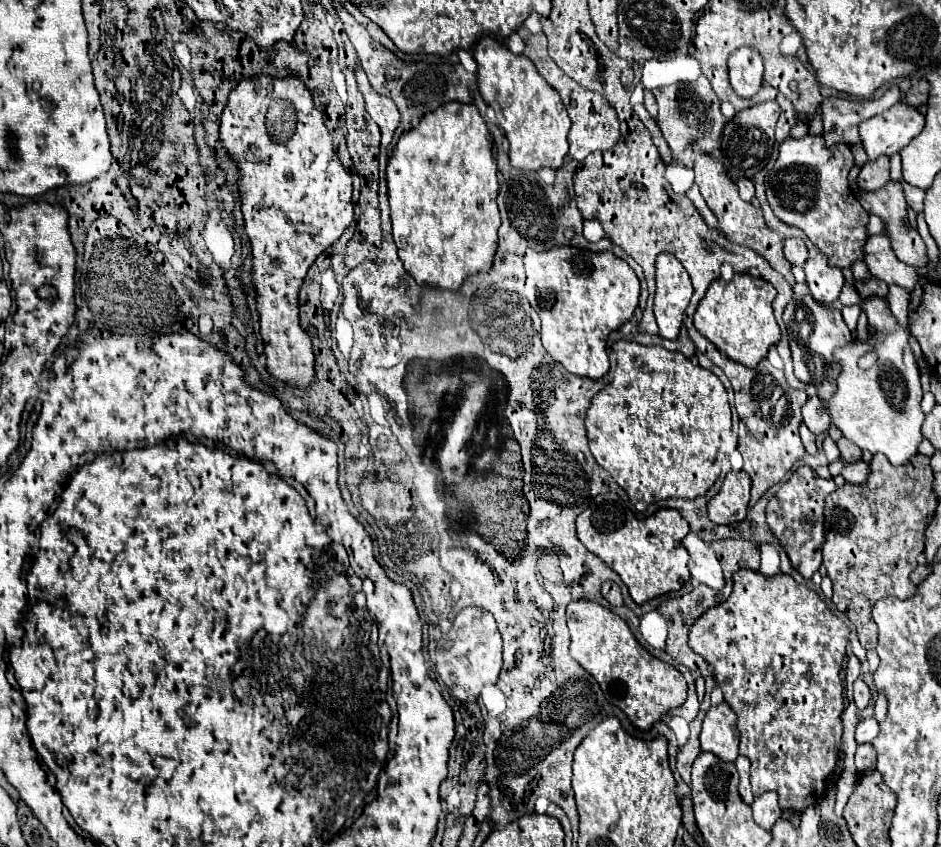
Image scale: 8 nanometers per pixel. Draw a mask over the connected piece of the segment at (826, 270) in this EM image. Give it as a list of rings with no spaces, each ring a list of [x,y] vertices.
[[[815,254],[805,262],[805,274],[807,274],[807,286],[813,294],[813,298],[821,304],[831,304],[839,298],[841,288],[845,284],[843,272],[837,266],[831,266],[827,262],[825,254]]]

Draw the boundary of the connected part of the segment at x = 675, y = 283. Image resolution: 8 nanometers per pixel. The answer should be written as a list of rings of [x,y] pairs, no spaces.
[[[673,254],[657,256],[657,292],[655,292],[655,318],[659,324],[659,336],[675,340],[681,324],[683,312],[691,300],[693,286],[687,270]]]

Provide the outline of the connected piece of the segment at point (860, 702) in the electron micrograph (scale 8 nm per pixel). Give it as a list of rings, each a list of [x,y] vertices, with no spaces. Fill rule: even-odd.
[[[861,678],[855,682],[855,694],[853,694],[853,700],[855,700],[855,704],[857,704],[859,710],[865,710],[865,708],[869,706],[869,702],[871,702],[869,686],[867,686]]]

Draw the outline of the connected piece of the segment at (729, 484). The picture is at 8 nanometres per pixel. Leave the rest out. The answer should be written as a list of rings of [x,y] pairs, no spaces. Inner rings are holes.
[[[729,472],[719,494],[707,504],[707,514],[715,524],[737,524],[747,514],[751,478],[747,472]]]

